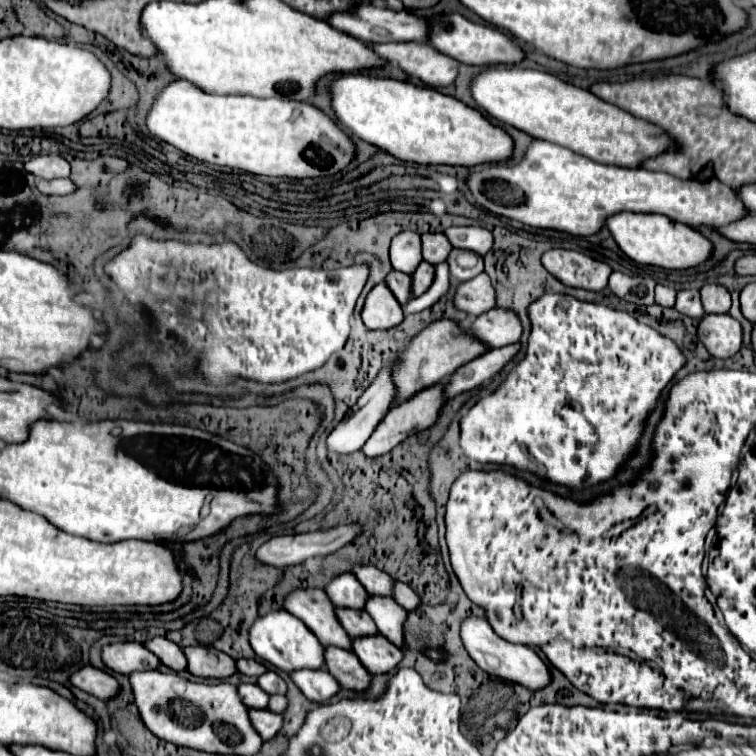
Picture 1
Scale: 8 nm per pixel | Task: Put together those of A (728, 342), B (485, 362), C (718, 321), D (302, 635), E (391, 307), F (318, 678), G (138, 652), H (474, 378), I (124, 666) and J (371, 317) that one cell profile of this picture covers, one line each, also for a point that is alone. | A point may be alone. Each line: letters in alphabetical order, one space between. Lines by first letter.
A C
B H
D
E J
F
G I

